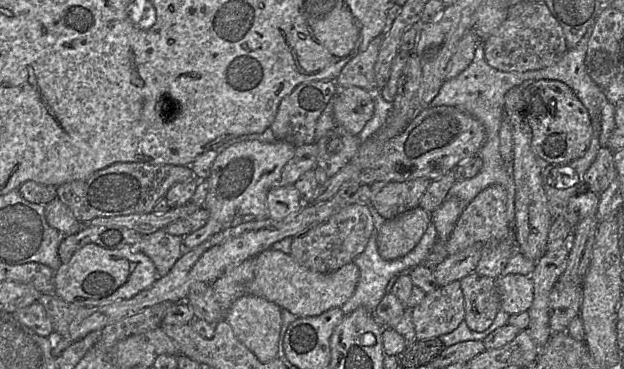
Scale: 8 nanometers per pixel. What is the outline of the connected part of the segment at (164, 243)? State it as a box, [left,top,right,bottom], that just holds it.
[141,229,183,278]

